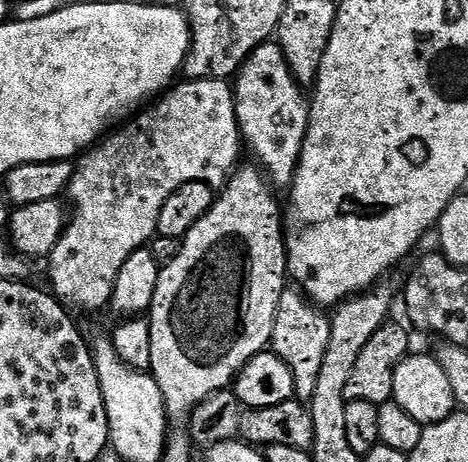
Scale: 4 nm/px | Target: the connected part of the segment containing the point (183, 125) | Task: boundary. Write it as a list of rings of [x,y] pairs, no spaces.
[[[216,78],[215,80],[195,80],[194,82],[185,80],[182,81],[182,83],[182,86],[180,86],[180,84],[174,85],[164,97],[154,101],[148,108],[142,109],[135,118],[137,126],[126,125],[124,128],[121,128],[126,128],[126,130],[118,129],[116,132],[113,132],[118,132],[118,134],[110,133],[108,137],[98,141],[96,145],[84,151],[84,153],[76,159],[73,178],[69,182],[69,189],[67,191],[67,198],[71,203],[71,217],[65,223],[65,231],[61,234],[59,244],[55,244],[53,253],[50,254],[47,259],[47,265],[49,265],[49,282],[53,285],[53,287],[51,287],[51,293],[62,306],[68,308],[70,311],[101,310],[104,306],[106,309],[106,307],[112,303],[115,280],[119,276],[119,268],[123,268],[123,264],[127,264],[127,256],[131,256],[135,251],[142,249],[146,244],[152,243],[157,234],[159,212],[163,208],[165,201],[179,188],[183,188],[183,184],[202,182],[214,188],[224,187],[234,173],[235,167],[238,165],[237,157],[243,154],[243,143],[241,140],[241,133],[237,127],[237,117],[235,116],[233,86],[224,78]]]

